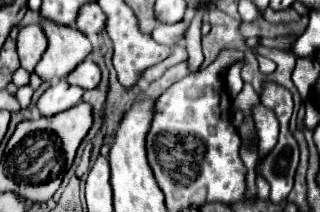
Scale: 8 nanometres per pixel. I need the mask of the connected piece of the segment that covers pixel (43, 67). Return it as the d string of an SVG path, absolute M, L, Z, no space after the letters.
M40 21L40 25L48 37L48 49L42 61L36 65L34 73L42 81L64 79L92 51L90 41L76 27L60 27L52 25L50 21Z

